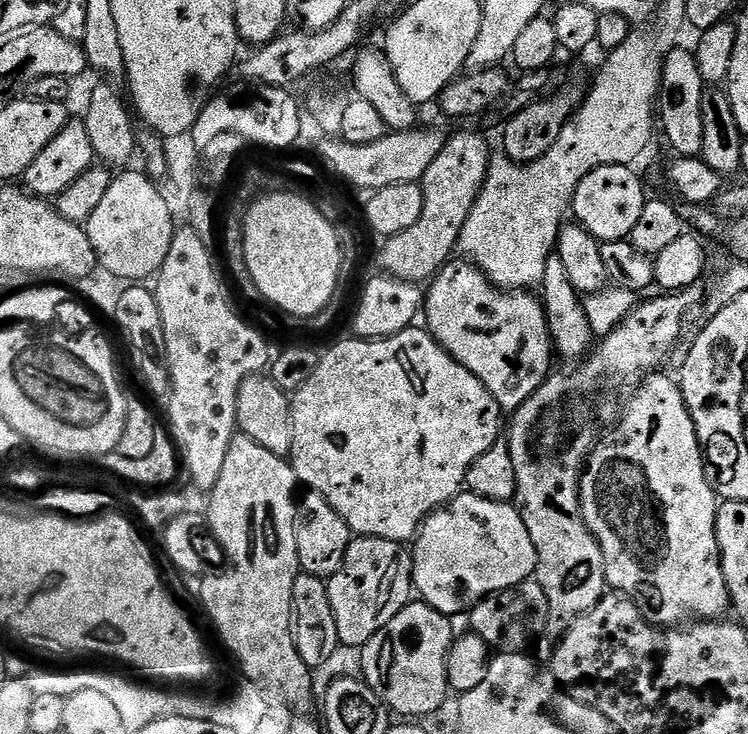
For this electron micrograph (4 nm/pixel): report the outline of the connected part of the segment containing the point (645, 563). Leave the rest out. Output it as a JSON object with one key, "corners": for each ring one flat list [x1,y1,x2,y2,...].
{"corners":[[649,374,645,376,640,387,635,389,636,401,632,404,632,413,625,415,615,425,616,437,609,448,597,446,591,449,580,477,580,515,588,523,588,529,594,534,598,546,602,550,602,558,606,566,607,587,613,593,627,596,640,607,640,612,648,621,662,628,675,628,699,621,701,618,724,618,730,612,728,583,720,561,720,547,716,537,716,510,718,497,713,488,709,473,706,471,704,449,700,447,700,439,694,426,694,418,684,401,679,383,665,374]]}

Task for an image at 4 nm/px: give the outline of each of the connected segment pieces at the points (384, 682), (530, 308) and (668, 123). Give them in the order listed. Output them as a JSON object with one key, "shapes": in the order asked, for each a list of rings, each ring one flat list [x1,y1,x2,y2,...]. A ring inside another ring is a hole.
{"shapes":[[[410,602,370,642,366,642,359,649,360,668,362,679,365,684,370,685,378,694,378,698,393,713,396,712,400,718,420,718,416,716,432,716,444,704,444,695,449,695,450,685,448,683,448,655,452,649,454,631,453,621,444,616,438,610,423,602]],[[456,263,445,264,427,285,423,319,428,319,426,327,434,339,470,374,477,376,486,390,494,394,501,409,511,414,544,385,553,371,548,315,531,291,497,288,475,264]],[[680,48,665,55,661,95,658,100,658,118,660,128,675,155,699,157,702,150,703,121,702,94,706,91,704,79,698,71,698,64,693,51]]]}

